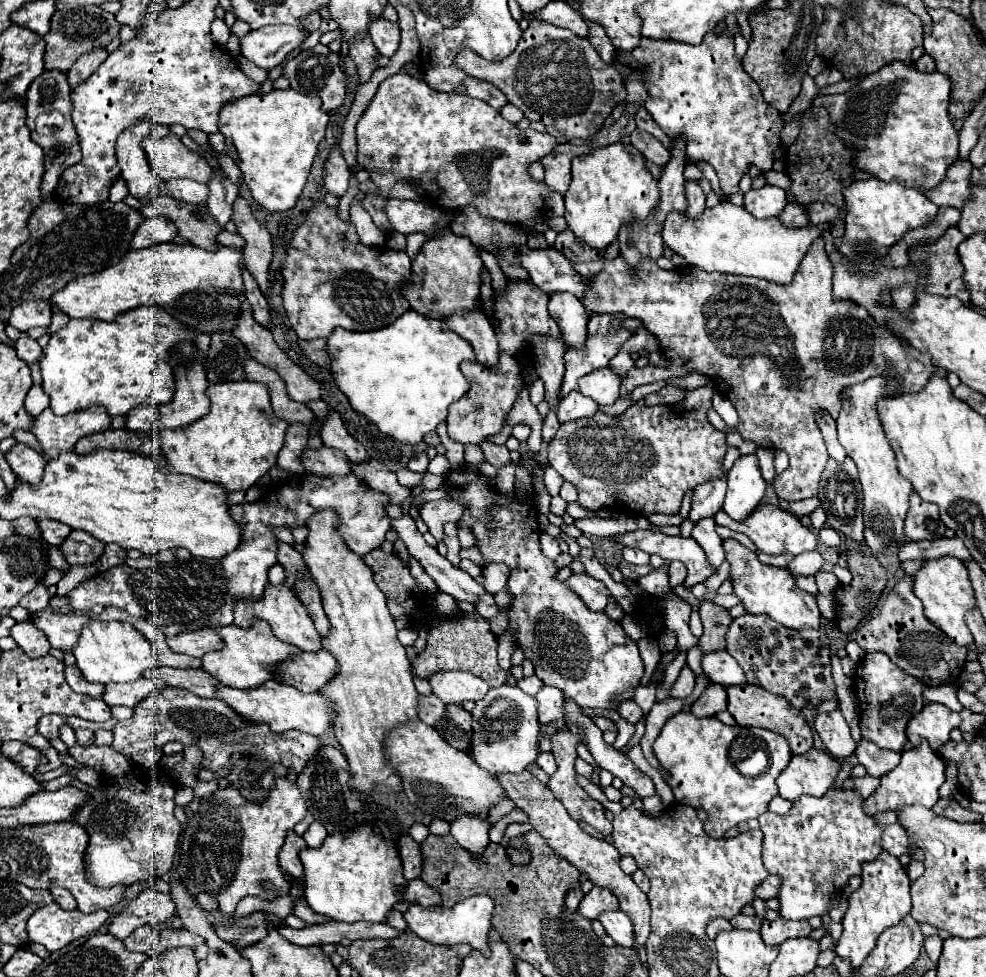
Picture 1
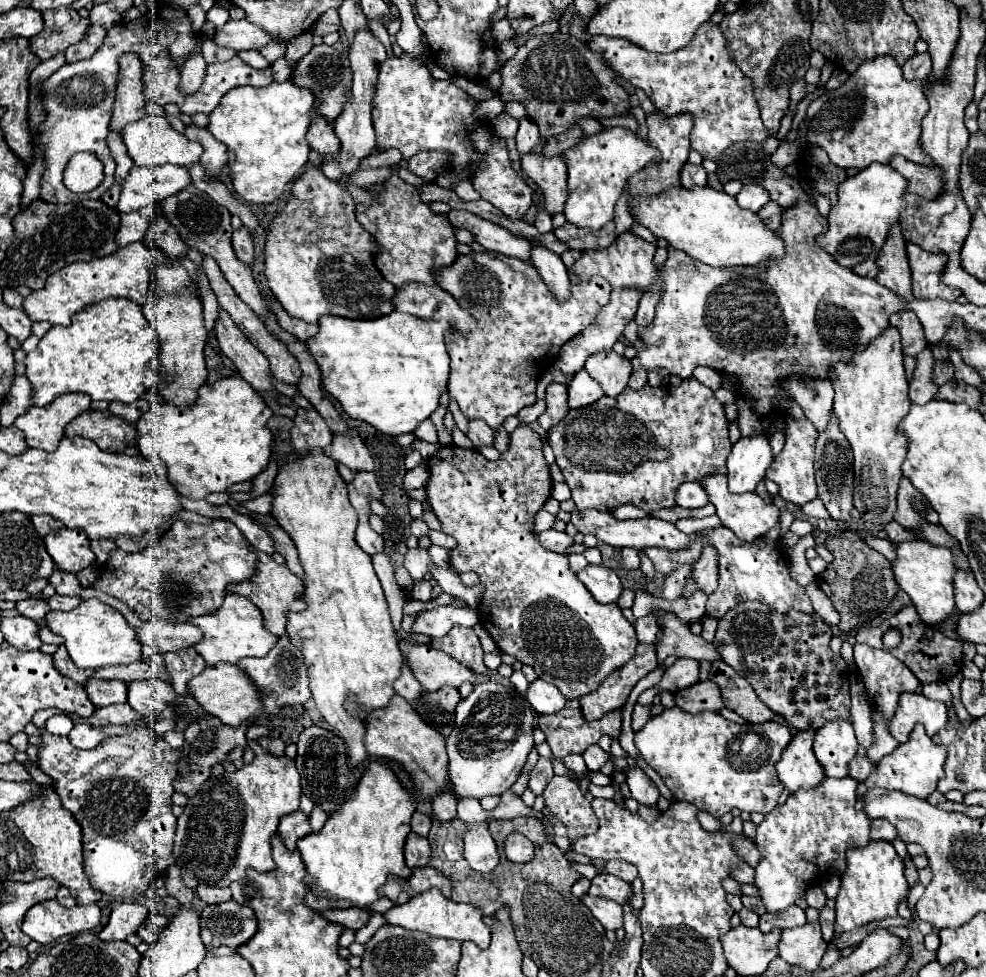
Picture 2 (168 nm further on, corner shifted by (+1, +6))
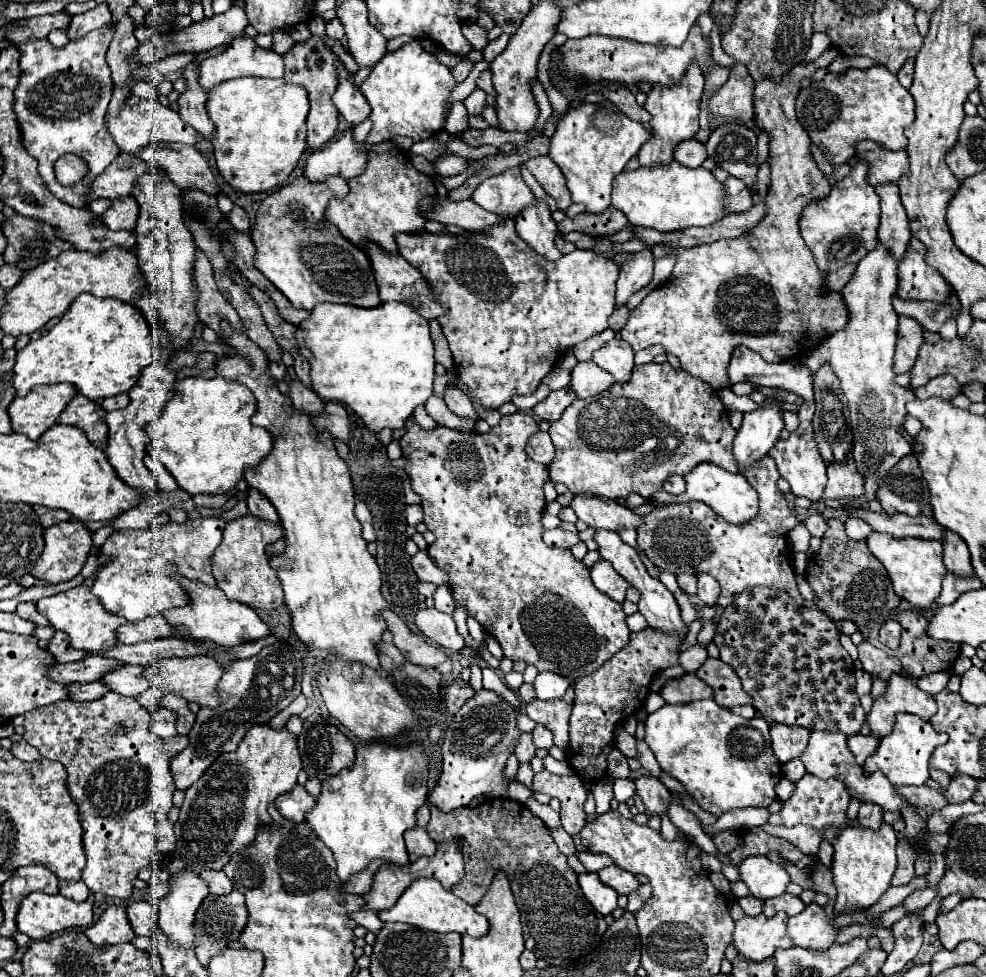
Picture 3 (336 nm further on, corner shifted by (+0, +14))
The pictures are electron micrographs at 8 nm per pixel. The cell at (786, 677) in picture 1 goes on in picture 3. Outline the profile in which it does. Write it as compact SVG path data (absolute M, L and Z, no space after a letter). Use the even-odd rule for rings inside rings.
M757 586L739 594L719 618L719 628L713 638L721 652L721 660L727 662L741 678L743 690L751 694L753 708L769 722L781 722L787 726L803 726L807 730L831 730L853 736L865 722L865 712L855 694L853 660L839 644L837 624L815 606L797 606L789 594Z

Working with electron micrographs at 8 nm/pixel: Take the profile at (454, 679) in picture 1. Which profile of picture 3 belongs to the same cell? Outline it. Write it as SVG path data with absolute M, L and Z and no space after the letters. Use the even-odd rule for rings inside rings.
M383 610L379 616L385 620L387 630L393 634L393 644L399 648L399 652L413 664L417 666L437 666L447 660L447 654L439 650L437 646L431 646L425 638L419 634L413 634L409 626L393 612L393 610Z

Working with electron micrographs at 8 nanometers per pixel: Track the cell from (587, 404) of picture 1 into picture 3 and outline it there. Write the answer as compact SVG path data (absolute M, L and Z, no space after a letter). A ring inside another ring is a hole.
M579 362L571 372L571 388L577 392L579 398L597 396L599 392L609 390L609 386L615 380L611 374L603 368L599 368L595 362Z

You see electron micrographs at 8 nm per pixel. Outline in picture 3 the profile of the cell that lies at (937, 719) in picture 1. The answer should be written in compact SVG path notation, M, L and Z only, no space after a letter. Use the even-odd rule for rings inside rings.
M893 674L887 682L883 696L873 702L867 714L867 724L873 736L887 736L895 726L895 714L909 712L929 720L937 712L937 702L931 694L919 690L907 676Z

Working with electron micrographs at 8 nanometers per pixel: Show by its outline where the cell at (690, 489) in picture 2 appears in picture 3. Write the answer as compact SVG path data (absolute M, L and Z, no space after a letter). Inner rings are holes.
M671 476L671 478L667 478L667 482L663 482L663 490L667 490L669 494L681 494L685 490L683 476Z

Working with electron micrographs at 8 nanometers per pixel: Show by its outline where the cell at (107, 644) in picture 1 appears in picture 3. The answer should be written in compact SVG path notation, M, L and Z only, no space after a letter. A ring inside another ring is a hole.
M77 586L77 588L71 588L67 592L55 594L51 598L41 598L41 600L35 602L35 606L37 606L39 614L47 616L47 620L51 622L51 626L55 630L61 630L69 636L69 642L71 642L73 648L85 650L85 652L101 652L101 650L115 646L117 644L115 628L127 622L125 618L109 614L101 606L99 598L91 592L89 586Z

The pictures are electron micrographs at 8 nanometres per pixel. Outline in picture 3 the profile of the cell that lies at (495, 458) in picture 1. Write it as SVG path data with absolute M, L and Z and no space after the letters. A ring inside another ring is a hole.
M449 386L449 388L445 388L445 394L443 394L443 398L445 398L445 404L447 404L447 408L451 410L451 412L455 412L457 416L461 416L461 418L475 418L475 420L479 420L479 416L477 416L477 412L473 410L473 404L471 404L471 400L459 390L459 388L453 388L453 386Z

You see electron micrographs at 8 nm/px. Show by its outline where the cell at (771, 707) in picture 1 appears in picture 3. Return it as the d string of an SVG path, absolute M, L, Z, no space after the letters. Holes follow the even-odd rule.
M709 658L697 672L695 672L705 684L711 686L713 694L715 694L715 702L723 708L731 708L731 706L743 706L743 704L751 704L751 696L747 696L743 692L741 680L735 674L735 670L731 666L727 666L721 660Z

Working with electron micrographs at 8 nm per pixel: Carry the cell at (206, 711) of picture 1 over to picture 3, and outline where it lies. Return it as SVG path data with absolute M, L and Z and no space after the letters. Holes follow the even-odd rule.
M123 664L119 666L119 670L109 670L101 678L101 682L107 684L111 692L123 696L137 696L149 688L147 680L143 678L143 666L133 666L133 664Z

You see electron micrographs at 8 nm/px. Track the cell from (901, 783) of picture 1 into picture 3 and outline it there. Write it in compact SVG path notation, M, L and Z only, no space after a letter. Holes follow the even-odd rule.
M897 714L895 730L881 738L875 754L871 754L871 758L867 758L867 762L863 764L863 770L865 770L865 774L881 770L893 786L901 786L901 784L921 786L929 778L929 758L931 758L933 750L945 742L947 742L947 734L933 730L933 726L925 720L921 720L919 716Z

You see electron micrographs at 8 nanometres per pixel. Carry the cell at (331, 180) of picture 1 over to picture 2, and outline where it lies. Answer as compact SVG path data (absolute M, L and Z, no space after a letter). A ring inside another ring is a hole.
M318 116L318 118L312 122L312 126L310 126L306 138L308 138L308 142L310 142L310 148L316 150L320 156L324 156L324 158L334 158L334 156L338 156L340 142L338 142L338 138L336 138L336 134L334 134L334 130L332 130L332 126L328 124L326 118Z

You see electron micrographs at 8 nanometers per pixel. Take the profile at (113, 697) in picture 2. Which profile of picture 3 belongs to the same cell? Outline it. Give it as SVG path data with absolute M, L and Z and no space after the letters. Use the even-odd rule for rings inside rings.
M101 682L67 684L67 694L69 694L69 700L73 700L73 702L93 702L93 700L101 698L107 692L109 692L107 686L101 684Z

